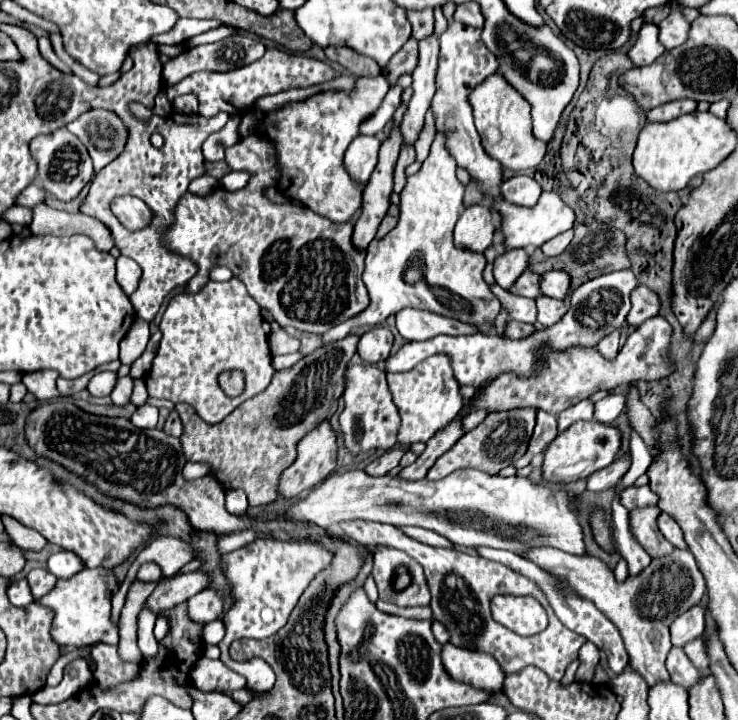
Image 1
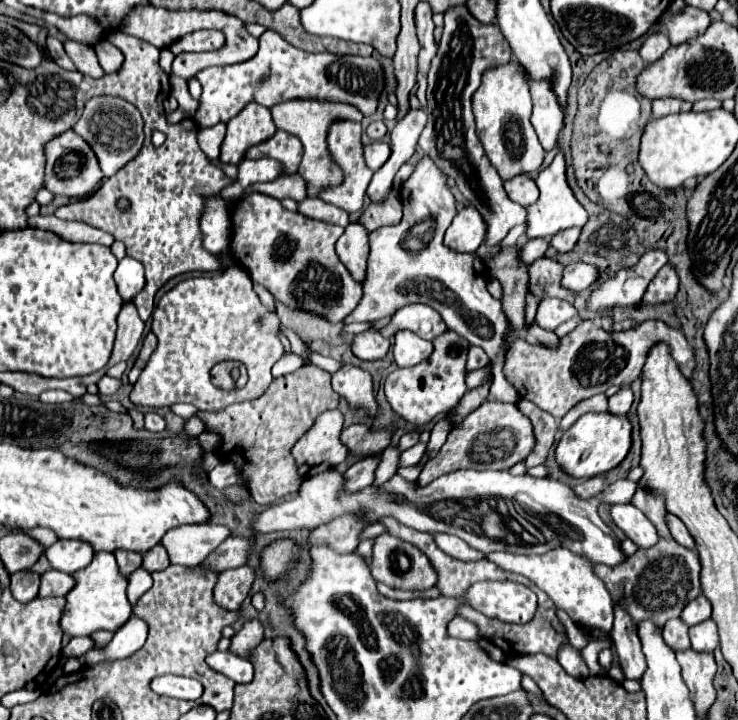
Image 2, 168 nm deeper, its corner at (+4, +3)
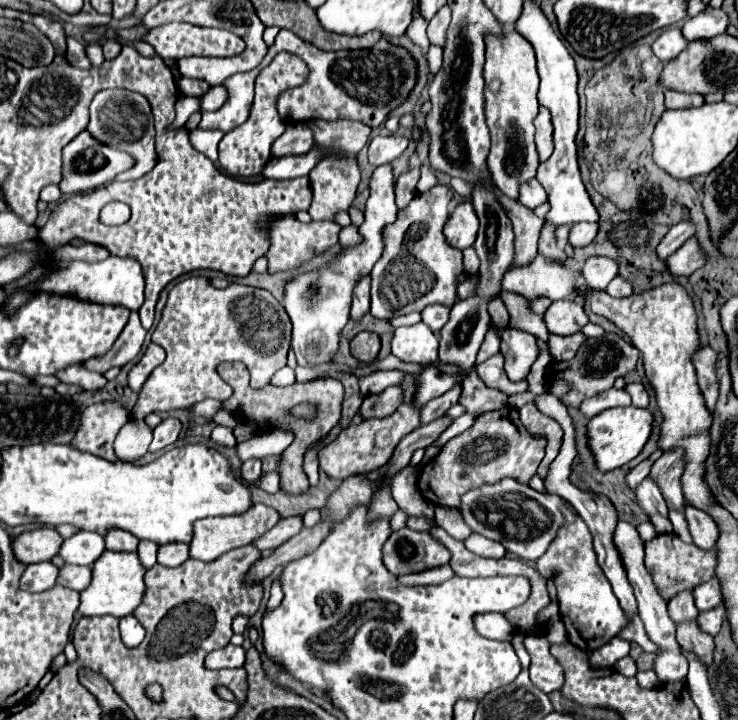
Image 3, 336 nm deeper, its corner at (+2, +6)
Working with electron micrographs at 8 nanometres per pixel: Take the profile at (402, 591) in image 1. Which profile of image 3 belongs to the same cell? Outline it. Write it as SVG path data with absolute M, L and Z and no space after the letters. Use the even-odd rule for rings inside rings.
M410 528L392 532L382 552L384 566L394 576L438 568L450 560L450 552L428 536L428 532L414 532Z

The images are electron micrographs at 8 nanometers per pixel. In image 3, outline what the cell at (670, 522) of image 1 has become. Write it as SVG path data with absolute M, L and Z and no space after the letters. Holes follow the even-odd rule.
M692 506L684 508L684 516L694 544L702 550L712 550L718 540L718 526L714 524L714 520L706 512L700 512Z

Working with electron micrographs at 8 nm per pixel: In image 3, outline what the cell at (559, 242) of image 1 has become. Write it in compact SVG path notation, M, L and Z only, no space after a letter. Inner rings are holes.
M588 222L572 224L572 226L570 226L570 234L568 234L568 242L570 242L574 248L588 246L588 244L594 240L596 232L598 232L598 224L588 224Z

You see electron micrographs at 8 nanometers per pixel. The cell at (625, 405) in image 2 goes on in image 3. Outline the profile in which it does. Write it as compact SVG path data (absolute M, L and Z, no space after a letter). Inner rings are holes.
M632 382L632 384L626 384L624 388L630 398L632 398L632 406L636 408L646 408L648 406L648 392L644 390L644 386L640 382Z

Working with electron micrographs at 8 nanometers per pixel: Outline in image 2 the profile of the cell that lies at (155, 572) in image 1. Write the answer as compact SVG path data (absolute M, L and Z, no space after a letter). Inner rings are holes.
M156 545L156 547L152 547L152 551L148 551L146 555L144 555L144 561L142 561L142 567L146 569L146 571L162 571L162 569L166 569L170 565L170 559L168 559L168 553L166 553L166 549L162 547L162 545Z

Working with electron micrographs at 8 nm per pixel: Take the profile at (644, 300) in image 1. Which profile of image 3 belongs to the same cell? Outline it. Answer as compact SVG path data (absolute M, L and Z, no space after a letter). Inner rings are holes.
M688 238L678 248L678 252L674 252L666 260L666 266L672 272L672 276L690 276L702 264L704 264L704 252L700 250L700 244L696 238Z

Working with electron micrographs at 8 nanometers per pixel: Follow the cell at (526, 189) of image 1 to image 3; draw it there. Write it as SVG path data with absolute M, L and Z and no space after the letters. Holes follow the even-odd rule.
M536 178L522 182L518 202L524 204L526 208L536 208L536 206L546 202L546 192L544 192L544 188L540 186L540 182Z

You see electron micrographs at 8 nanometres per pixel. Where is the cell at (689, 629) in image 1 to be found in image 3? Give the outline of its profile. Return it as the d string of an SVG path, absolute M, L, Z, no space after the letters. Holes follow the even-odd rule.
M712 578L710 582L704 582L700 584L698 588L694 588L694 602L696 602L696 608L700 612L706 612L706 610L712 610L716 606L720 606L722 602L722 594L720 594L720 584L716 578Z

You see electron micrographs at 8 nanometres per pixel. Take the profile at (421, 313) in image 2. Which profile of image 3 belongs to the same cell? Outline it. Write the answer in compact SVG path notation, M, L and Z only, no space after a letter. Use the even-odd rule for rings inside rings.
M434 304L434 306L426 306L420 314L422 314L422 322L426 322L428 328L438 334L440 328L448 322L450 308L448 308L448 306L442 306L442 304L440 304L440 306Z

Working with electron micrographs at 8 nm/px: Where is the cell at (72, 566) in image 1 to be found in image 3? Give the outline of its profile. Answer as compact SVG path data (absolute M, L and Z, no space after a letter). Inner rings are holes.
M78 532L62 542L62 548L58 556L66 564L78 564L78 566L92 566L98 556L104 552L104 538L96 532Z

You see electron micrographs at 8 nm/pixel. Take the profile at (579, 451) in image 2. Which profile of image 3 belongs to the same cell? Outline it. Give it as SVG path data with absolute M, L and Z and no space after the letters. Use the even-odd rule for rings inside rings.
M626 406L626 408L610 408L600 412L588 422L588 448L594 456L596 468L600 472L610 472L614 468L624 466L632 458L636 458L646 444L652 430L652 414L648 410Z

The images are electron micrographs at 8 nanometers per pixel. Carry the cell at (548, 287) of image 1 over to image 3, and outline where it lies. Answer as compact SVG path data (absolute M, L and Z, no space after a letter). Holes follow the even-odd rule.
M588 258L582 266L582 278L586 280L586 286L596 288L596 290L606 290L612 278L616 278L618 266L614 260L608 258Z

